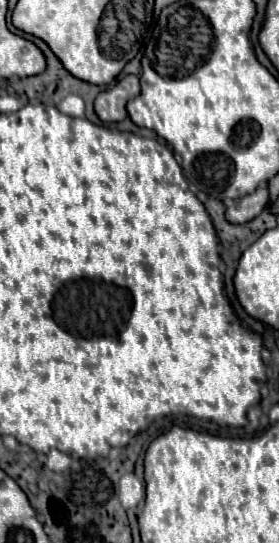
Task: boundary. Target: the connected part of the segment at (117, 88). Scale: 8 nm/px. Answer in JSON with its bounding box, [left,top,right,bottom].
[95,76,133,122]

